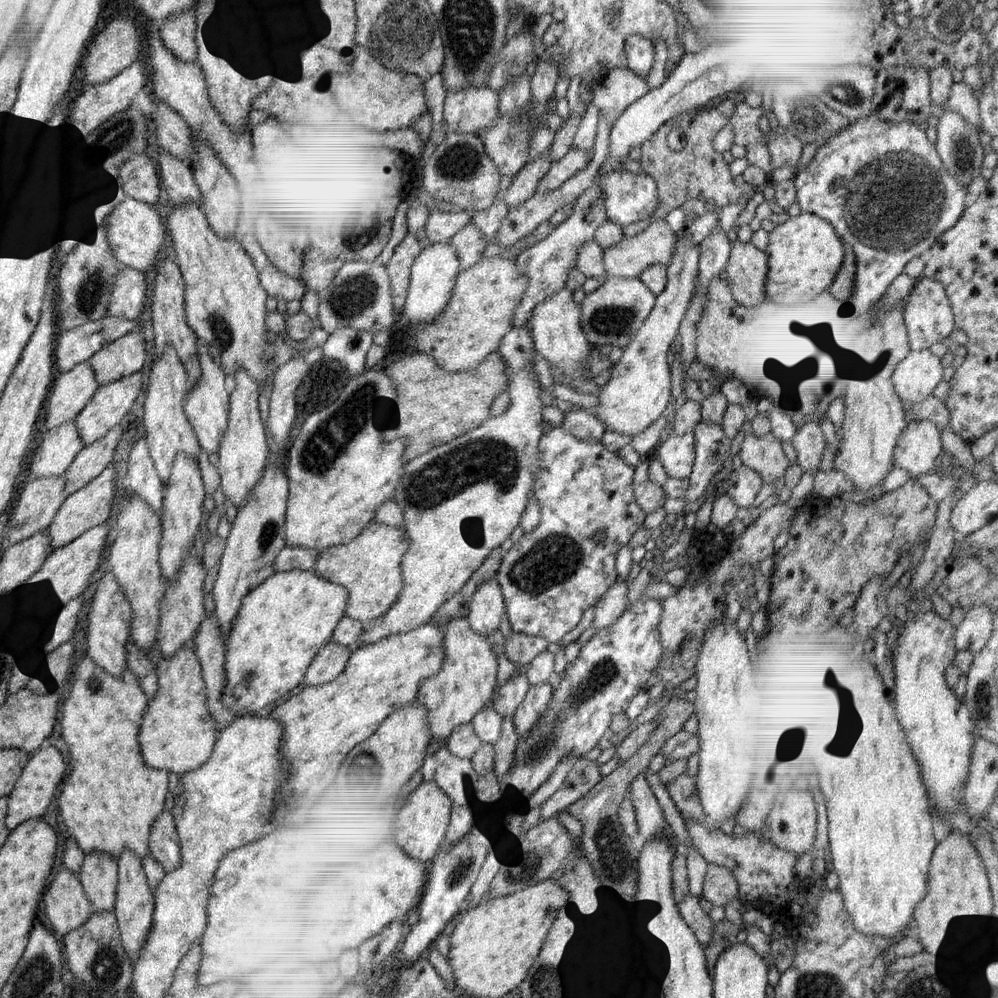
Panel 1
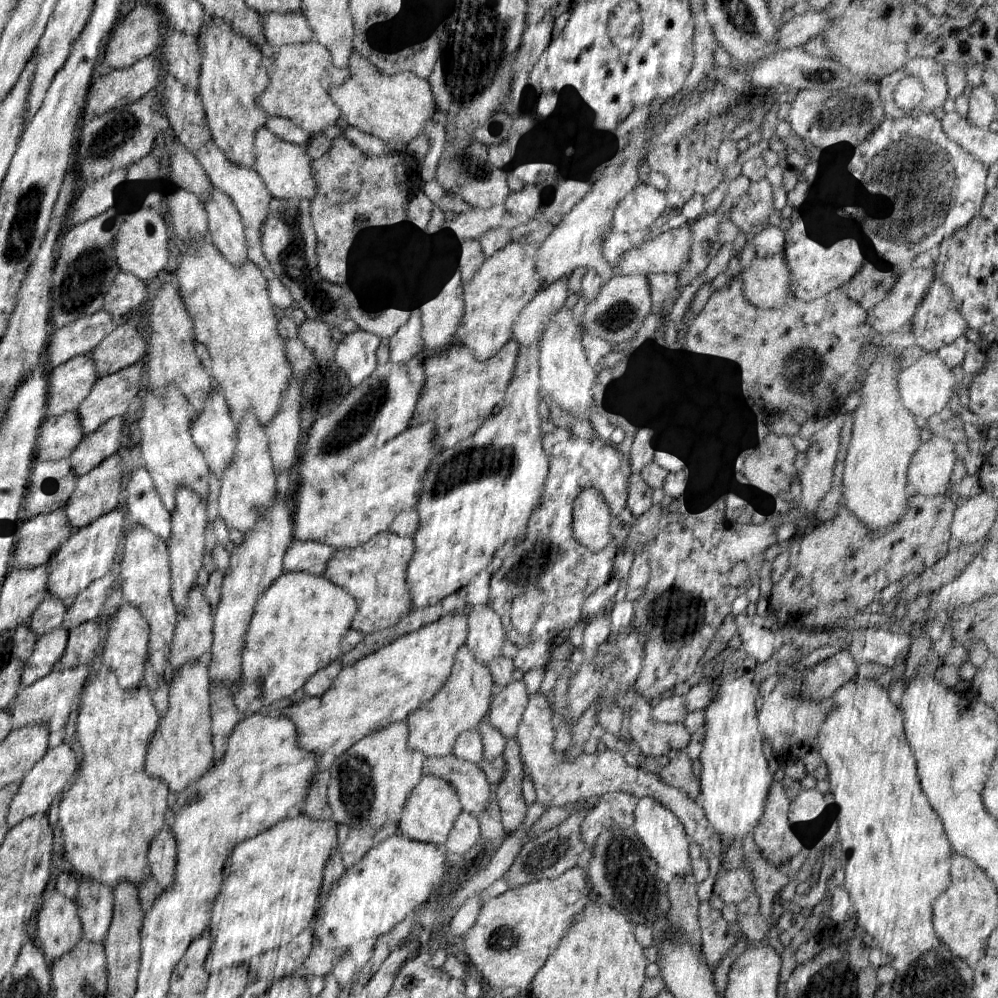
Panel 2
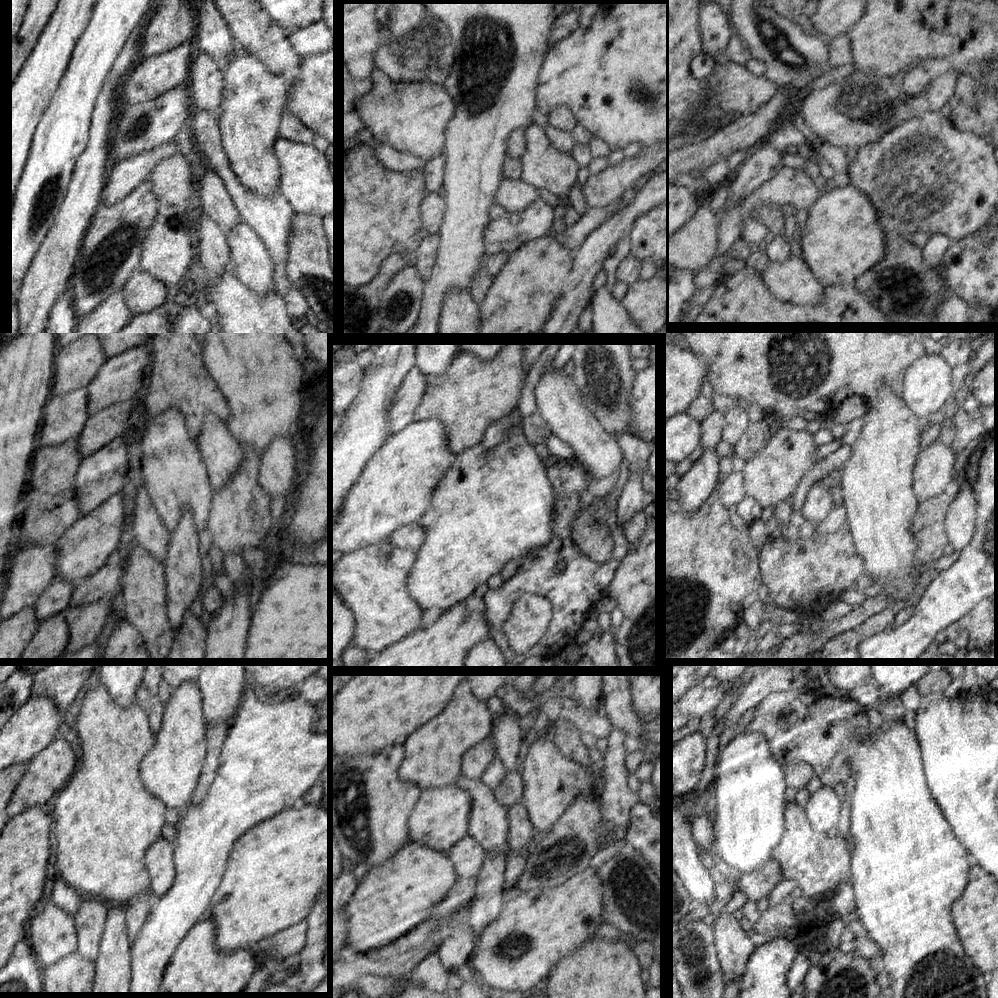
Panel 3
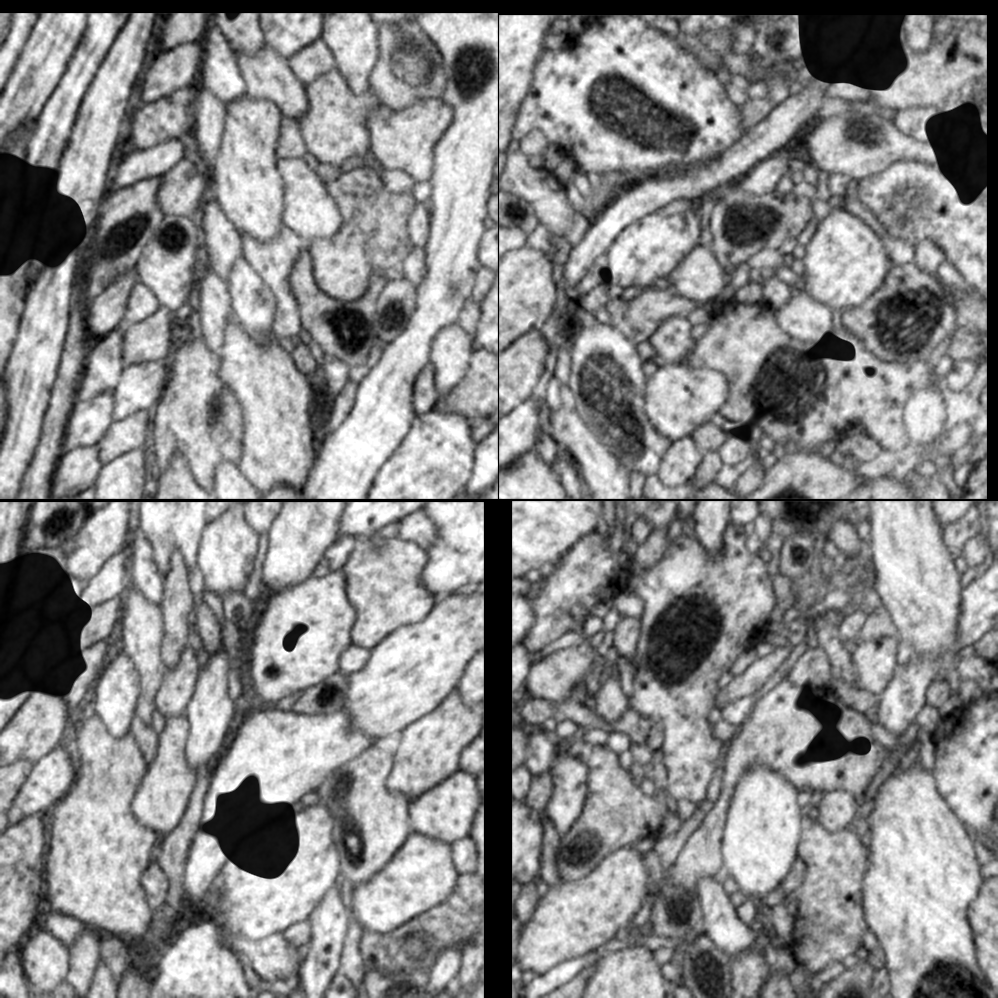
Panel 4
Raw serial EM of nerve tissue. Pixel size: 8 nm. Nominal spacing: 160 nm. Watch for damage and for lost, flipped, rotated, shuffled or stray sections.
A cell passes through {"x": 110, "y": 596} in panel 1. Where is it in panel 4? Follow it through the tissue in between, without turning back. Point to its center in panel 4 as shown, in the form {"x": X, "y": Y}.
{"x": 117, "y": 695}

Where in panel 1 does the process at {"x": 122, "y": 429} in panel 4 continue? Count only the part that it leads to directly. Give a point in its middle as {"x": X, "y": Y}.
{"x": 89, "y": 463}

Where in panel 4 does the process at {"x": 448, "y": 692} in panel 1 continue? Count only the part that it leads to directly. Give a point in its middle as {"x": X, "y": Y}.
{"x": 430, "y": 749}

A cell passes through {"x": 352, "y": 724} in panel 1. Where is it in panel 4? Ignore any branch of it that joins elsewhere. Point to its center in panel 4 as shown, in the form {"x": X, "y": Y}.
{"x": 411, "y": 672}

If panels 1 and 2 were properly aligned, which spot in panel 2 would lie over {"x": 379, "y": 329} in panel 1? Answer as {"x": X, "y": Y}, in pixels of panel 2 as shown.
{"x": 387, "y": 325}

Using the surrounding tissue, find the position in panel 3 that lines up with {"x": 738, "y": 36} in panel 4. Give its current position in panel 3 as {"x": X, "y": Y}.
{"x": 753, "y": 10}

